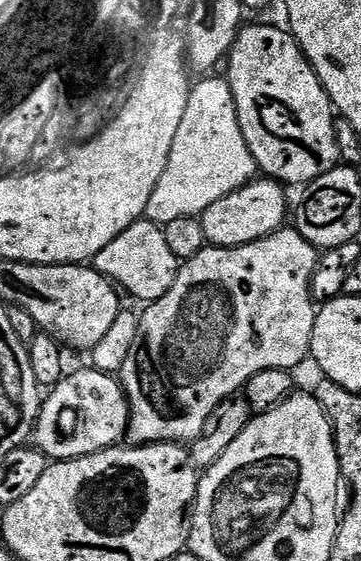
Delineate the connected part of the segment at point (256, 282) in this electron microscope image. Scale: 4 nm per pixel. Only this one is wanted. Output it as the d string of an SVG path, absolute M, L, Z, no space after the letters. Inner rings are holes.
M284 227L257 239L253 243L245 243L241 247L232 249L220 249L218 247L208 247L202 249L193 259L182 262L179 266L177 279L173 279L173 287L161 295L161 299L150 302L146 306L147 310L142 310L139 318L139 330L137 339L129 351L129 359L125 359L121 370L121 380L123 390L127 392L127 401L131 404L131 419L129 422L130 444L154 445L156 441L174 441L176 443L190 443L201 435L209 415L218 405L230 397L236 396L244 387L251 382L253 375L261 371L270 369L290 369L298 370L297 367L303 360L311 357L311 340L313 339L313 327L315 326L315 315L317 312L317 302L311 295L311 280L319 266L320 250L310 245L298 229L294 227Z

